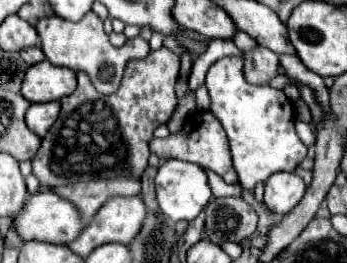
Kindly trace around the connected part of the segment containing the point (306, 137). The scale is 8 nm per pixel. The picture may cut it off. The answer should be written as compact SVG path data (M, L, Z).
M295 122L295 128L297 128L299 138L301 138L301 140L303 140L307 146L315 144L315 136L313 136L313 132L311 132L309 124L305 124L305 122Z

